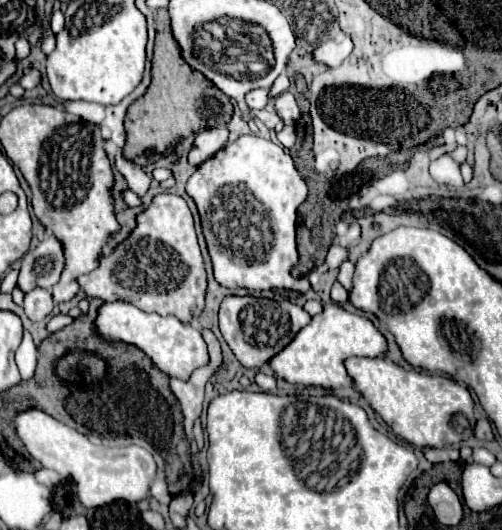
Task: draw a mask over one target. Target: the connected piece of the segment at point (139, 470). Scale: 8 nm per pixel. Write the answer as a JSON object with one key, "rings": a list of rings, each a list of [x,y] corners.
{"rings":[[[28,409],[16,415],[16,431],[24,441],[28,453],[46,469],[54,469],[60,475],[68,475],[78,483],[78,497],[84,507],[102,507],[114,501],[138,503],[150,495],[150,485],[156,477],[154,457],[138,447],[104,447],[92,445],[76,429],[56,421],[42,409]]]}

